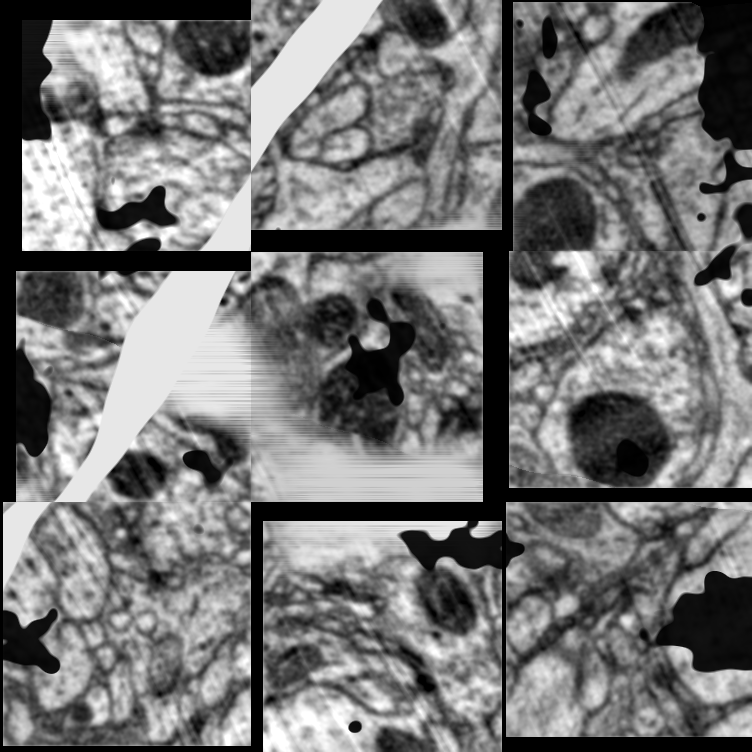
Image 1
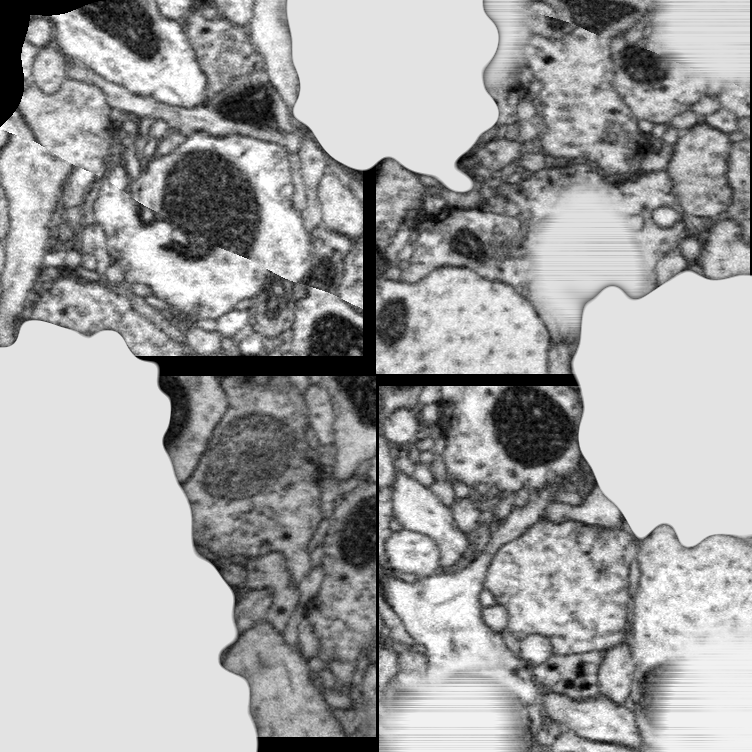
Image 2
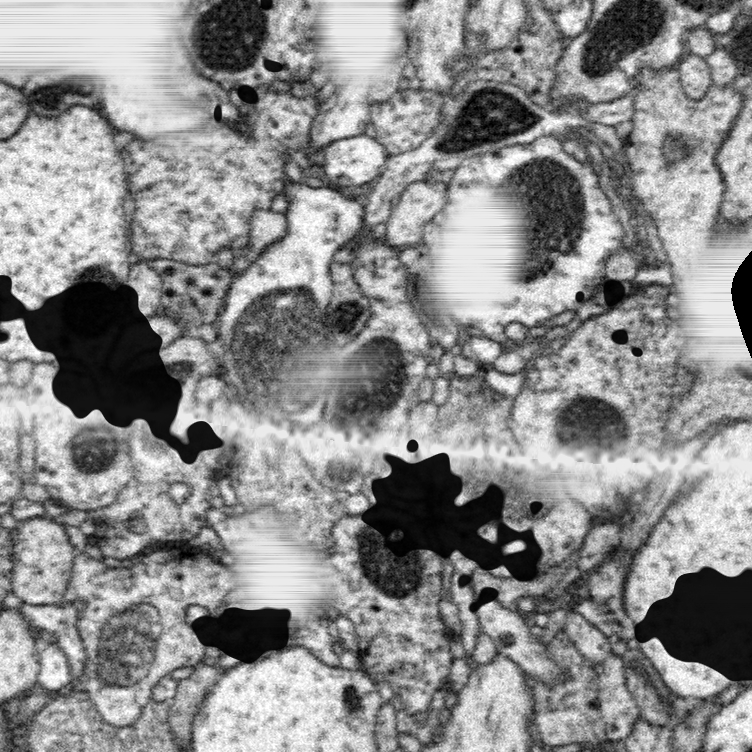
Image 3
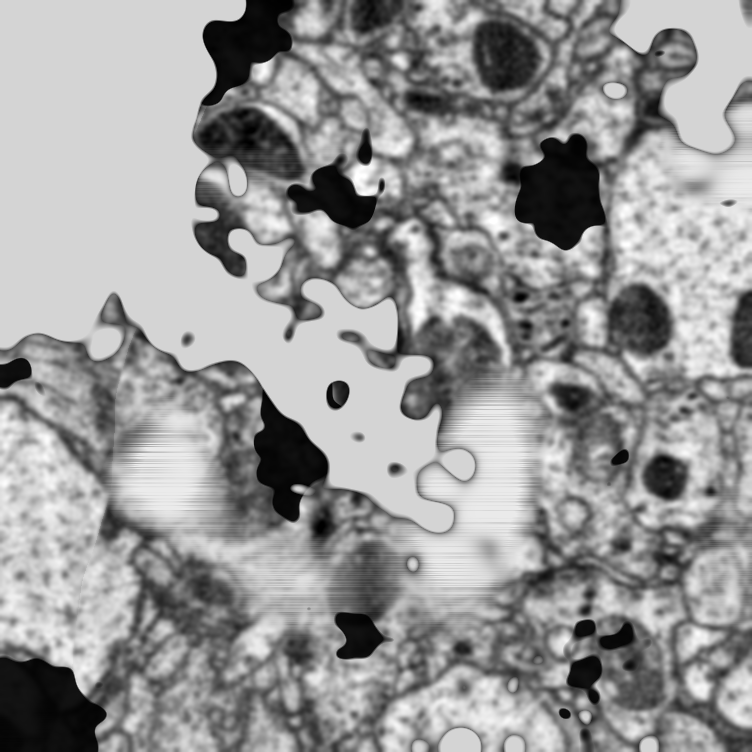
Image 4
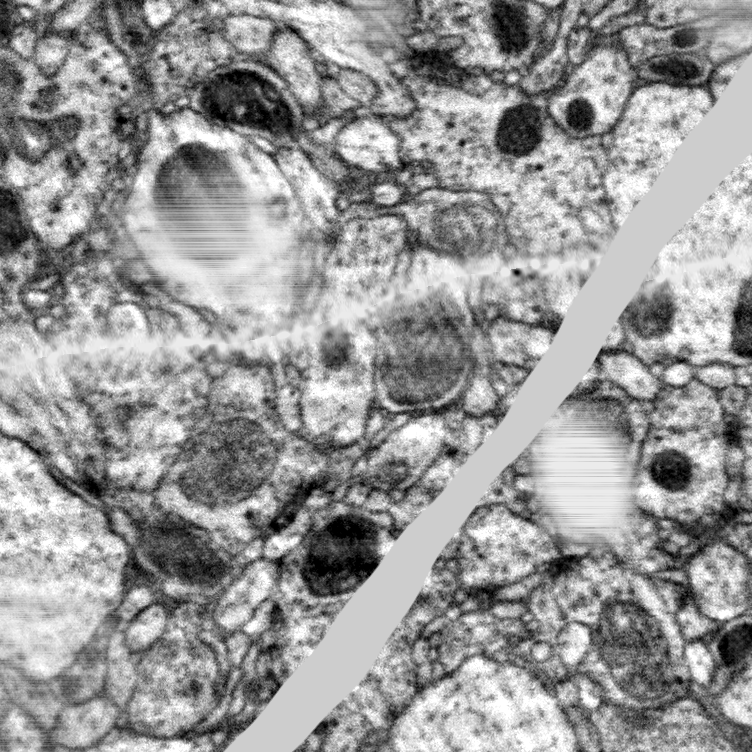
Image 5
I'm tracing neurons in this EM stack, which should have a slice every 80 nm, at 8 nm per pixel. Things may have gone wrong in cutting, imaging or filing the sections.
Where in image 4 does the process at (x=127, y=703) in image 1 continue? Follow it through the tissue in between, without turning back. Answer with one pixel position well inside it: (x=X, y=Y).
(x=690, y=639)

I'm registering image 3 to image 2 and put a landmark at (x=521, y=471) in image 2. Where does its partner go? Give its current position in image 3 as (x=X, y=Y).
(x=239, y=78)

